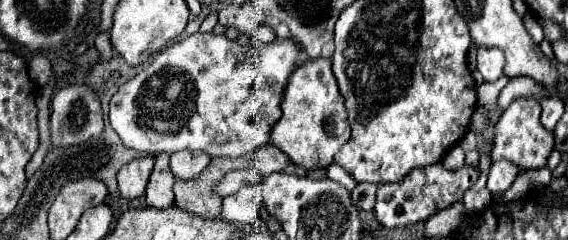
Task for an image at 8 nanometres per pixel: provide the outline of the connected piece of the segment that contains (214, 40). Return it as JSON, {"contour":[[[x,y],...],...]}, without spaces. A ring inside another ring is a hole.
{"contour":[[[197,32],[157,54],[135,78],[125,82],[111,98],[109,120],[123,144],[147,154],[173,154],[177,150],[201,150],[209,156],[243,156],[255,146],[269,142],[273,124],[281,118],[281,98],[295,68],[299,48],[291,40],[273,42],[265,48],[241,46],[227,36]]]}

